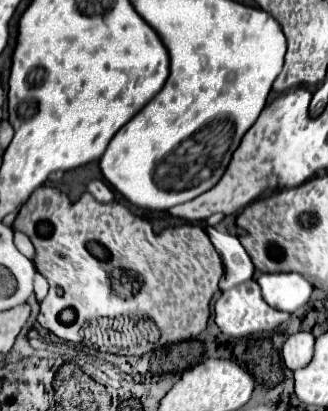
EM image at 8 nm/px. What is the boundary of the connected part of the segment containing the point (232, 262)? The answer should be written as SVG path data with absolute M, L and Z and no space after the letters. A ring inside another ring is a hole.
M207 226L207 234L215 246L215 250L219 252L223 266L225 266L225 274L219 282L221 290L233 288L249 278L253 278L253 262L249 260L245 248L239 244L239 240L231 234L221 234L217 232L213 226Z

